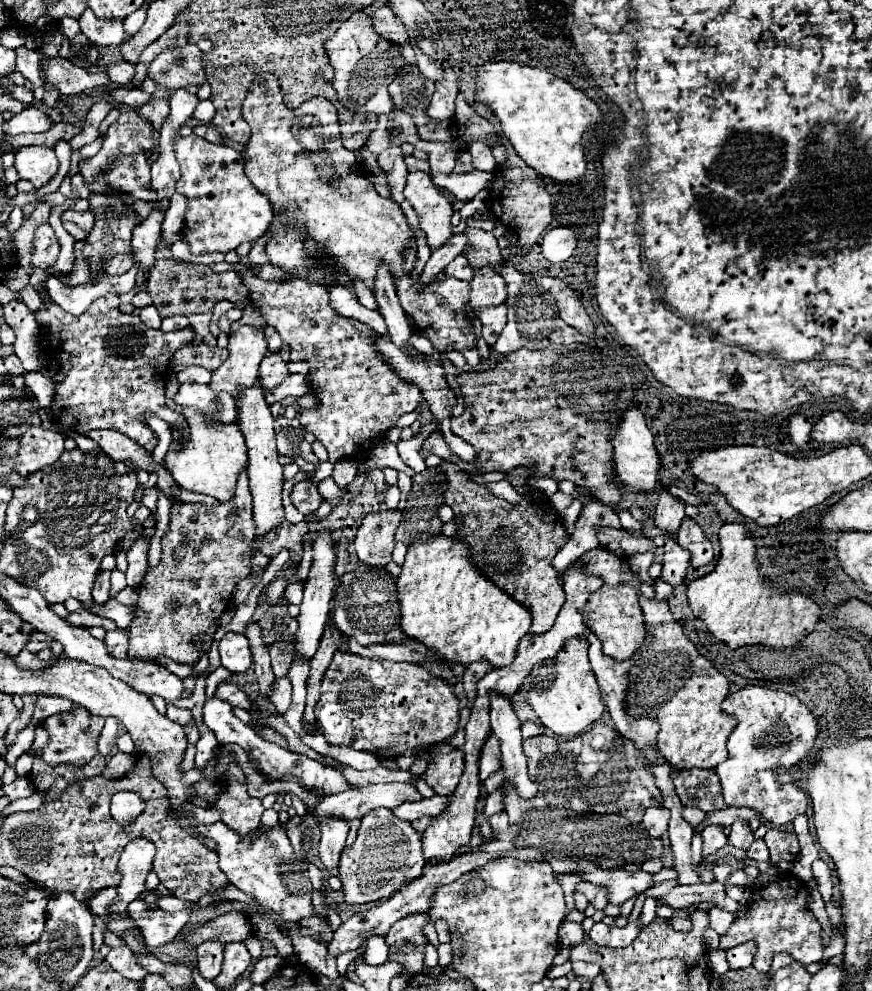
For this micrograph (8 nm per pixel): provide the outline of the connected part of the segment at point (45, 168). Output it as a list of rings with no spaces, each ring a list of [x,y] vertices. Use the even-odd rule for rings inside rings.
[[[31,146],[31,148],[19,148],[15,152],[15,164],[21,180],[29,180],[35,190],[49,184],[51,178],[57,174],[59,162],[51,148]]]

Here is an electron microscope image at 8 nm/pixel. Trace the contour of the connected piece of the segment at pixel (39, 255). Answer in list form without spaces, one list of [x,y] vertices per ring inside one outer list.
[[[41,224],[35,230],[33,246],[35,246],[35,254],[33,254],[31,264],[35,268],[49,268],[59,256],[59,242],[57,242],[57,236],[49,224]]]

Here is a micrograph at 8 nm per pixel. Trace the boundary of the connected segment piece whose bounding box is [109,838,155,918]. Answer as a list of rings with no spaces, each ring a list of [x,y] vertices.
[[[133,838],[121,852],[121,858],[119,858],[119,874],[123,876],[121,878],[121,884],[117,886],[117,900],[113,902],[113,906],[109,908],[109,914],[115,918],[115,916],[125,916],[127,914],[127,904],[135,898],[141,896],[141,892],[145,890],[145,876],[147,872],[151,870],[151,864],[153,864],[153,856],[155,856],[155,844],[145,840],[145,838]]]

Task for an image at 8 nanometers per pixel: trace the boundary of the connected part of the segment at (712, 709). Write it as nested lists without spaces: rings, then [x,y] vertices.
[[[641,596],[639,604],[645,614],[645,626],[655,636],[655,644],[649,650],[645,650],[645,654],[641,654],[641,658],[629,670],[629,678],[631,678],[629,700],[635,702],[643,714],[647,714],[659,722],[661,732],[657,734],[657,748],[671,766],[675,766],[679,770],[715,768],[717,764],[721,764],[727,758],[725,742],[727,742],[729,732],[737,724],[737,720],[733,720],[733,716],[729,716],[721,708],[721,702],[729,694],[729,682],[721,672],[717,672],[717,668],[705,656],[701,656],[693,646],[689,646],[689,642],[673,642],[673,644],[665,646],[665,652],[661,654],[661,620],[673,620],[667,600],[657,600],[657,598],[649,600],[649,598]]]

